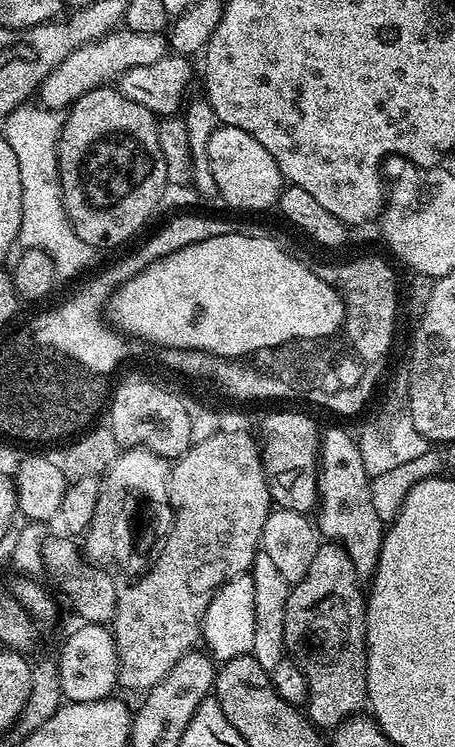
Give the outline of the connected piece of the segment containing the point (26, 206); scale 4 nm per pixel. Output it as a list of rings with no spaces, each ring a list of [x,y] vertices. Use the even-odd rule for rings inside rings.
[[[25,102],[2,121],[2,135],[10,142],[14,158],[18,158],[18,174],[22,178],[22,217],[17,243],[21,249],[41,248],[48,252],[61,279],[78,275],[96,256],[96,250],[72,229],[59,191],[58,142],[64,118],[63,111]]]

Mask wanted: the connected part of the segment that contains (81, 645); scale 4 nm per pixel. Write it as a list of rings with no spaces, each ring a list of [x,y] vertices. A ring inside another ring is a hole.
[[[81,623],[79,627],[65,638],[64,645],[60,648],[60,656],[58,655],[56,660],[60,689],[65,701],[73,704],[93,704],[99,700],[109,699],[115,693],[112,691],[117,691],[120,678],[120,663],[116,653],[116,639],[112,636],[111,627],[103,624]]]

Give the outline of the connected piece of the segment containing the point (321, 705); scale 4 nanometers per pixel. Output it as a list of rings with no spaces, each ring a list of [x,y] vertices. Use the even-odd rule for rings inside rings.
[[[324,542],[318,554],[314,554],[314,562],[310,562],[306,578],[288,589],[284,647],[306,678],[306,715],[320,730],[335,730],[342,721],[357,715],[368,698],[368,609],[365,589],[360,587],[362,581],[354,570],[354,562],[350,562],[350,554],[346,554],[339,544]]]

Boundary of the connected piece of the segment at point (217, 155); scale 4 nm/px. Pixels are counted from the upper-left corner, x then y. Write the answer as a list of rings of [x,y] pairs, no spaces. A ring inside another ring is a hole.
[[[229,124],[217,126],[214,134],[210,134],[208,161],[219,199],[224,199],[230,207],[241,208],[244,212],[260,212],[279,201],[282,177],[278,162],[274,162],[274,158],[270,158],[270,150],[266,150],[262,142],[250,138],[246,130],[238,130]]]

